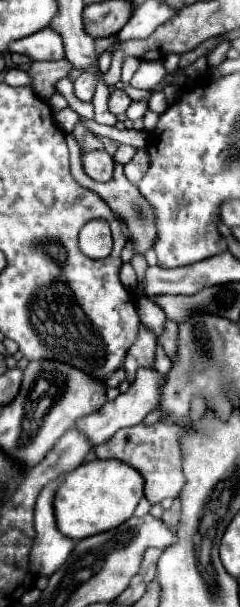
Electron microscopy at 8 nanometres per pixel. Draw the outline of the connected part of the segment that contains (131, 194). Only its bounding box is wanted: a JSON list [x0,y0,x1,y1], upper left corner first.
[96,162,156,254]

